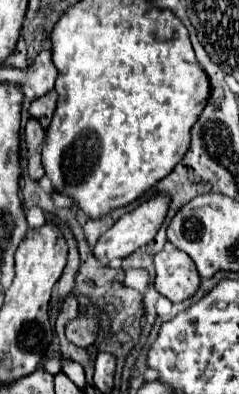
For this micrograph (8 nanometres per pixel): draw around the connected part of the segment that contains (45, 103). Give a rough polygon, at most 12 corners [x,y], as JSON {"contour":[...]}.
{"contour":[[57,92],[35,98],[29,112],[47,128],[53,118]]}

